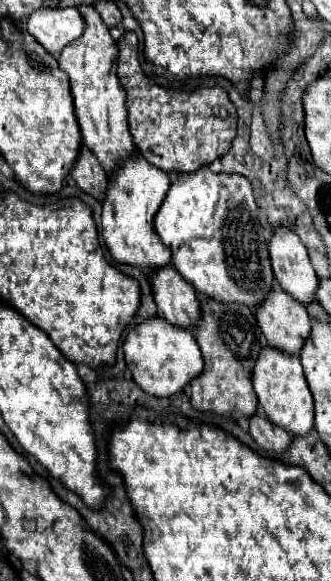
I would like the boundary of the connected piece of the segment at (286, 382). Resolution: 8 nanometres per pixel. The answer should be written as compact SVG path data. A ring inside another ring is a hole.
M262 347L254 361L252 385L260 409L272 423L288 429L292 435L306 435L314 427L314 401L298 355L286 355L284 351L274 351L274 347Z

